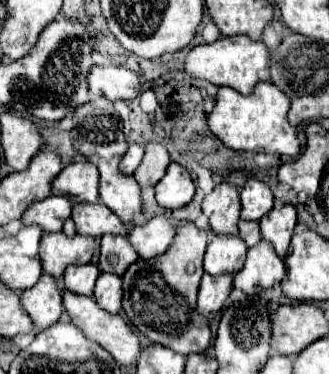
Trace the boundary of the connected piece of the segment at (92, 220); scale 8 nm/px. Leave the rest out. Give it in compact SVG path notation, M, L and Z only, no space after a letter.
M76 203L72 211L76 231L90 237L102 237L104 233L126 233L124 223L102 203Z

